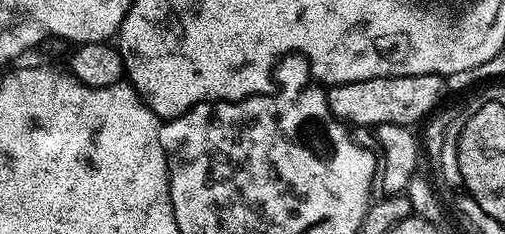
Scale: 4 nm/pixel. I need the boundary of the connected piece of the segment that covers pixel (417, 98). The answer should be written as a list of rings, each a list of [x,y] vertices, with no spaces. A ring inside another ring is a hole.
[[[403,75],[389,79],[333,83],[327,88],[326,94],[334,117],[345,125],[357,123],[368,129],[374,129],[383,123],[416,125],[416,122],[419,124],[427,120],[441,106],[440,98],[446,95],[445,76]]]

